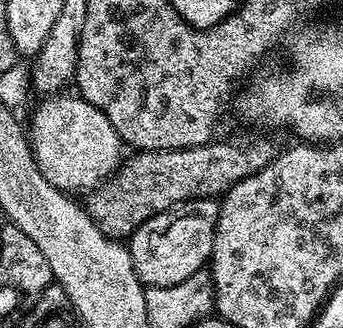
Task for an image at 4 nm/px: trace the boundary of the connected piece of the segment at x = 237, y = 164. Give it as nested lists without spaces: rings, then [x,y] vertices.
[[[268,137],[248,141],[245,145],[216,139],[207,145],[189,149],[136,151],[103,185],[87,194],[86,208],[106,236],[128,239],[146,219],[165,213],[183,201],[197,201],[200,197],[223,198],[234,183],[242,183],[242,179],[262,171],[277,152],[278,146]]]

